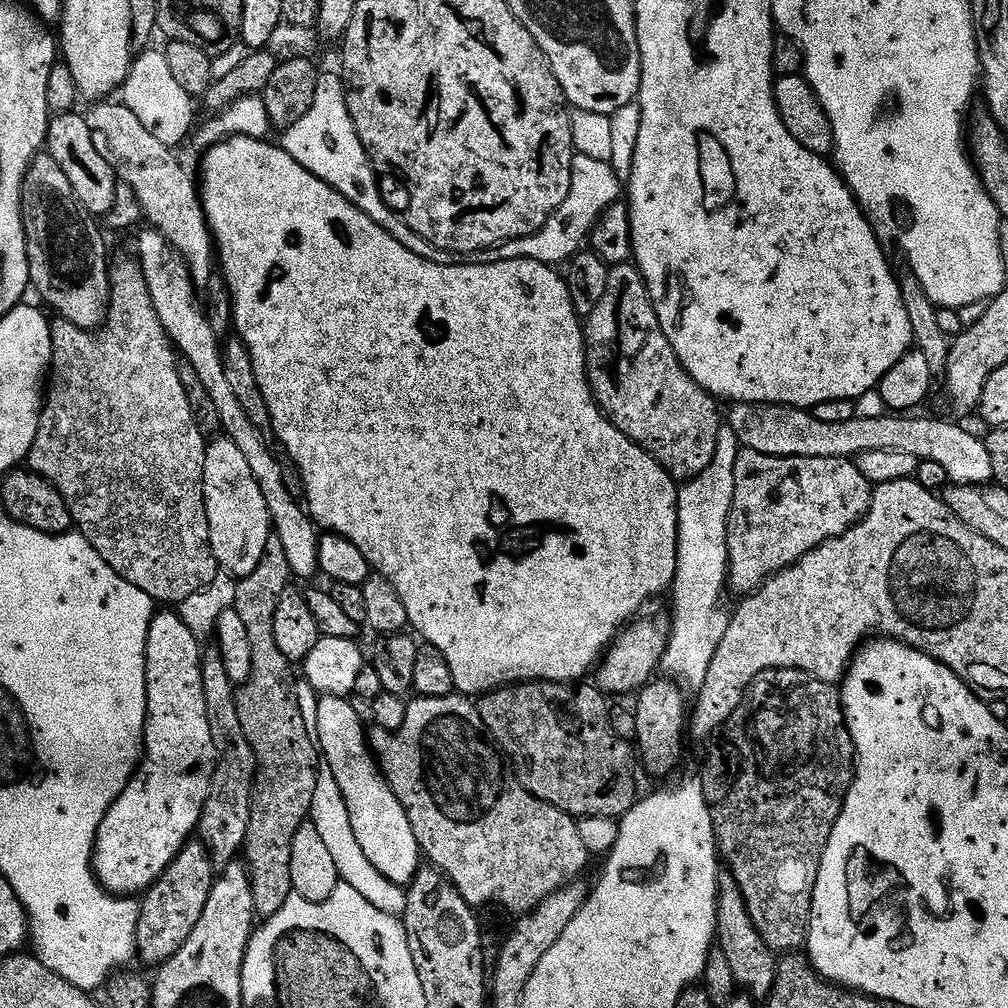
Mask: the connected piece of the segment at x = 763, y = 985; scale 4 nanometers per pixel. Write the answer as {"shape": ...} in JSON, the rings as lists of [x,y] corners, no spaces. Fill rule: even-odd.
{"shape":[[[727,870],[721,871],[716,878],[716,939],[722,954],[726,954],[726,962],[730,962],[730,970],[734,970],[737,985],[753,1000],[767,1001],[776,981],[778,956],[758,934],[750,918],[746,898],[742,898],[742,890]]]}

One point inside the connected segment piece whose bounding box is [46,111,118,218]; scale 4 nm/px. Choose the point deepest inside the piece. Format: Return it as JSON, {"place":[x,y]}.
{"place":[71,142]}

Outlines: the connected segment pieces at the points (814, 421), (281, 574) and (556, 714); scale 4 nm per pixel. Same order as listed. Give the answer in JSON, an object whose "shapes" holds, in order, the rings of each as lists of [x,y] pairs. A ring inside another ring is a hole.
{"shapes":[[[[732,404],[730,410],[732,410],[732,413],[727,413],[726,416],[726,424],[727,427],[730,427],[734,430],[734,434],[737,436],[738,439],[740,439],[741,445],[745,448],[749,448],[750,450],[758,450],[758,454],[766,454],[767,456],[797,456],[798,458],[842,458],[843,460],[847,460],[849,458],[855,458],[857,456],[861,456],[863,452],[869,452],[870,450],[902,450],[902,454],[914,454],[914,458],[917,460],[917,462],[925,460],[926,462],[938,462],[941,464],[941,466],[946,469],[946,474],[948,475],[949,481],[954,484],[988,484],[989,481],[992,480],[992,463],[990,462],[990,454],[988,453],[988,446],[987,443],[983,439],[980,440],[978,437],[975,436],[972,432],[967,432],[964,428],[959,428],[956,424],[951,424],[948,420],[935,420],[932,416],[916,416],[920,414],[886,414],[882,418],[862,418],[861,416],[853,416],[852,420],[850,421],[842,421],[842,422],[822,422],[819,421],[818,418],[813,416],[813,413],[811,411],[802,409],[802,408],[788,408],[785,404]]],[[[273,534],[266,542],[266,550],[262,550],[262,562],[237,583],[240,585],[234,601],[238,618],[250,630],[250,650],[254,654],[250,678],[236,688],[236,705],[246,742],[250,742],[256,755],[256,787],[252,789],[250,826],[242,860],[250,874],[254,906],[260,918],[278,914],[294,895],[290,878],[292,843],[298,826],[311,817],[314,786],[318,786],[318,748],[314,737],[306,734],[306,722],[302,722],[302,710],[298,710],[293,665],[278,650],[274,638],[274,610],[278,610],[278,598],[282,598],[282,590],[289,588],[292,579],[282,542]]],[[[529,680],[522,684],[509,684],[479,697],[478,707],[487,735],[498,745],[526,791],[573,818],[619,818],[637,802],[638,768],[634,763],[633,745],[614,734],[614,726],[608,717],[610,704],[607,702],[605,693],[592,682],[563,684],[553,680]]]]}

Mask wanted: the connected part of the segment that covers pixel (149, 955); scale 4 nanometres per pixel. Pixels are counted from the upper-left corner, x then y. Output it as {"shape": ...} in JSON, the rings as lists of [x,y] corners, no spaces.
{"shape":[[[185,844],[174,858],[174,862],[166,866],[156,883],[148,889],[140,904],[140,918],[136,931],[139,963],[162,965],[174,958],[174,954],[178,954],[182,946],[186,946],[186,938],[194,934],[194,926],[198,926],[198,918],[202,918],[202,910],[206,910],[213,879],[212,859],[205,844]]]}

